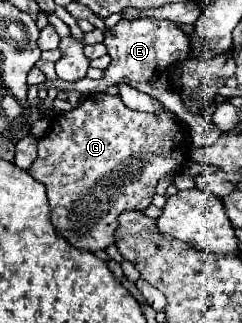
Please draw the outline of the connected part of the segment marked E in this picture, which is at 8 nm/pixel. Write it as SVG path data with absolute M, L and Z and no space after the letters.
M139 17L139 19L123 19L111 29L105 31L105 41L103 45L107 47L107 53L111 55L111 63L107 67L104 76L99 80L85 77L75 83L63 83L61 79L49 81L41 87L57 87L57 89L77 89L81 93L103 93L107 87L117 85L117 83L127 83L137 91L143 91L157 99L163 107L173 111L177 117L187 126L188 141L191 148L209 147L215 143L221 135L221 131L211 123L207 123L201 115L194 115L185 109L181 103L181 97L173 91L167 75L169 65L183 61L191 53L191 39L181 31L181 27L173 21L165 19L153 19L153 17Z

